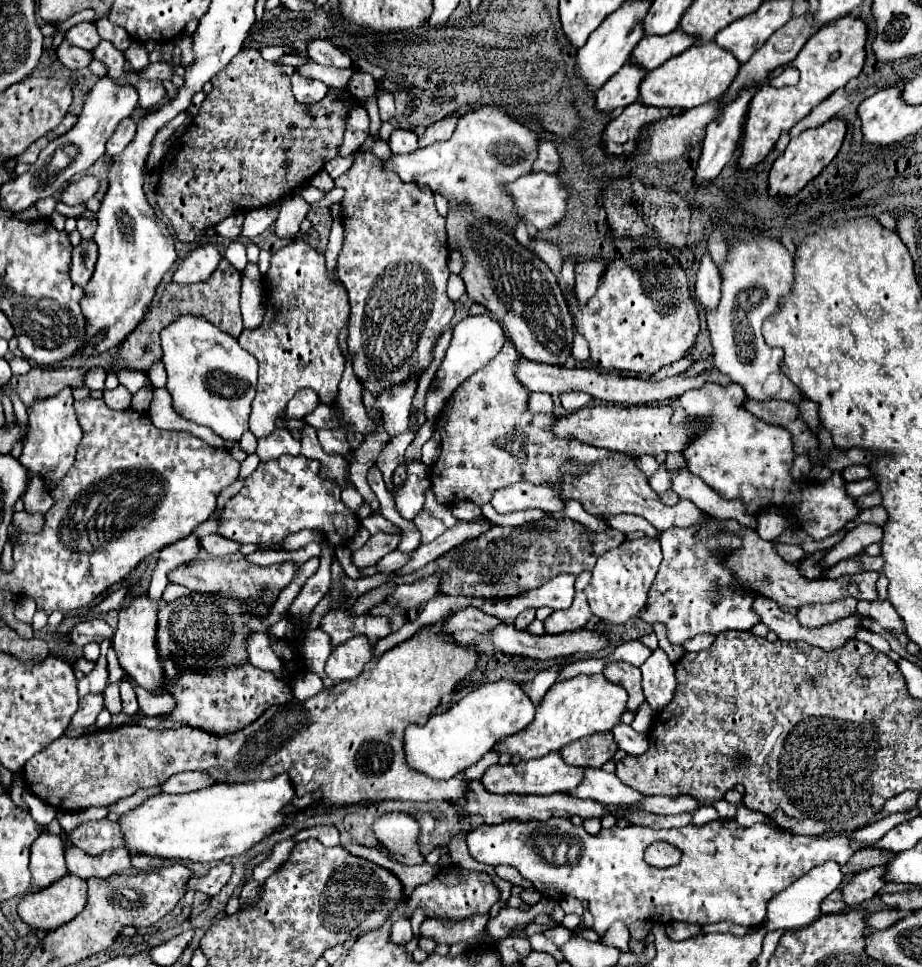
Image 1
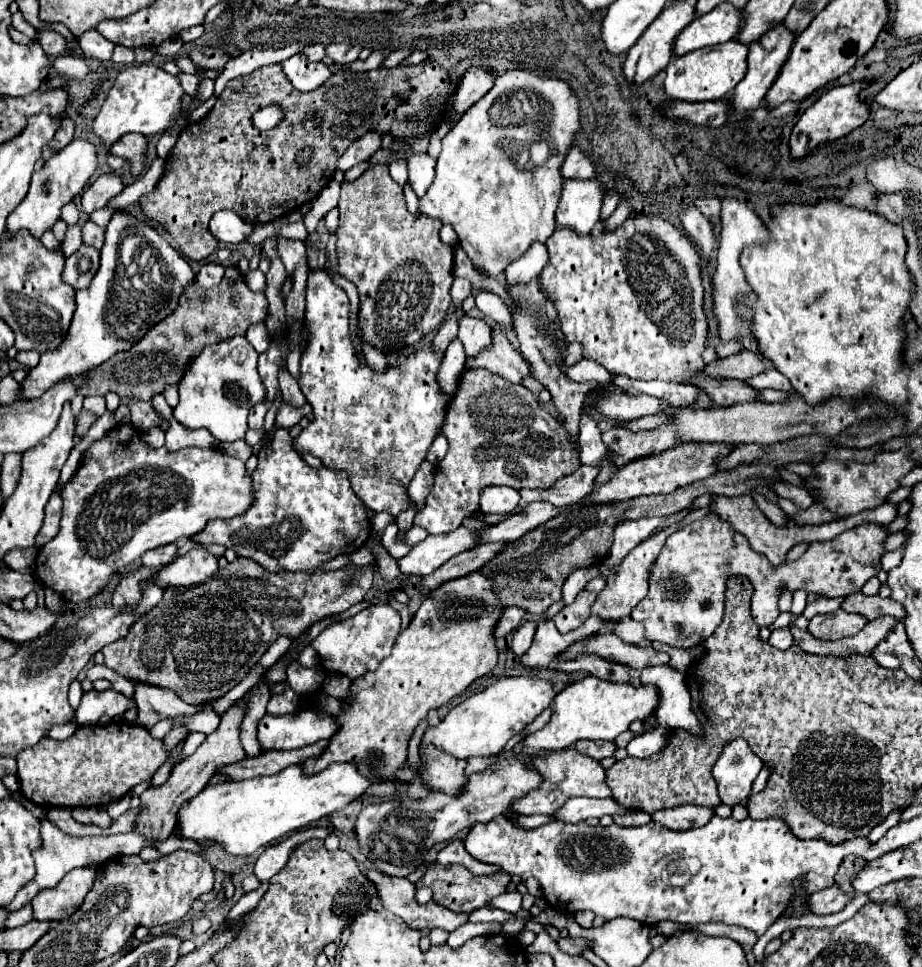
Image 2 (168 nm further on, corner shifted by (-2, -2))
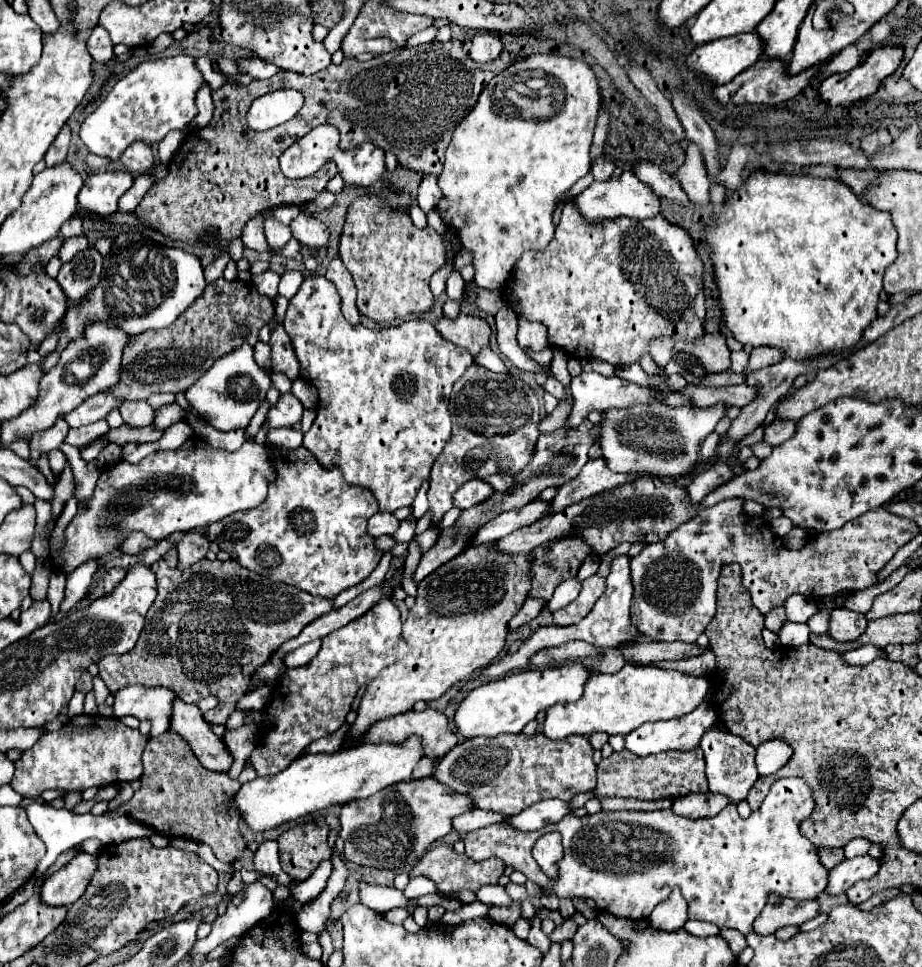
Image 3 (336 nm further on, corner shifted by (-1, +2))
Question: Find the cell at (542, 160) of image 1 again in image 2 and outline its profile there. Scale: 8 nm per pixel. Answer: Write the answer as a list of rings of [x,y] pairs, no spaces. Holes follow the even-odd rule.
[[[572,148],[562,164],[562,174],[568,180],[592,180],[596,176],[596,166],[584,152]]]

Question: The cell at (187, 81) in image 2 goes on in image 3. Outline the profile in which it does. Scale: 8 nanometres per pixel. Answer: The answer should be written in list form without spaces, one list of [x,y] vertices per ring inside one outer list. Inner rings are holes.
[[[205,84],[201,92],[197,92],[197,116],[193,118],[193,126],[207,126],[213,116],[213,102],[211,102],[211,88]]]

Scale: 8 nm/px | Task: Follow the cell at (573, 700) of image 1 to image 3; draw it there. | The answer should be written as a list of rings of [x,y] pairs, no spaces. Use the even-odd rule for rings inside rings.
[[[625,664],[615,674],[593,674],[581,700],[573,704],[555,704],[547,710],[541,734],[553,740],[567,738],[571,734],[589,736],[595,732],[629,734],[645,722],[669,720],[693,712],[711,694],[711,684],[705,676],[687,676],[675,670],[661,670],[657,666],[633,666]]]

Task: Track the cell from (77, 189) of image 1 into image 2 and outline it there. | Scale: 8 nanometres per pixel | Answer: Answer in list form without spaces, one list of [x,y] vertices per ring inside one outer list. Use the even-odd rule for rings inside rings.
[[[110,172],[96,178],[82,194],[80,204],[86,214],[92,214],[98,208],[104,208],[112,198],[116,198],[124,190],[124,182],[118,174]]]

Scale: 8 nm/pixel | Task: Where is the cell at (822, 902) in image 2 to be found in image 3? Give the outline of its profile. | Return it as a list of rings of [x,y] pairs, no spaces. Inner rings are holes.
[[[769,896],[767,906],[755,920],[753,930],[757,934],[775,934],[783,926],[797,926],[821,914],[819,900],[789,900],[781,896]]]

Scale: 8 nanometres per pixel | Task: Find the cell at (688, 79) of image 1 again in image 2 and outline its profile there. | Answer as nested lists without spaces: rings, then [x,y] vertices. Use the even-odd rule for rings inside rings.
[[[730,40],[718,46],[706,46],[694,52],[688,52],[668,64],[664,88],[666,94],[674,100],[688,100],[688,102],[704,102],[704,100],[718,100],[728,96],[736,84],[746,76],[748,48],[738,40]]]

